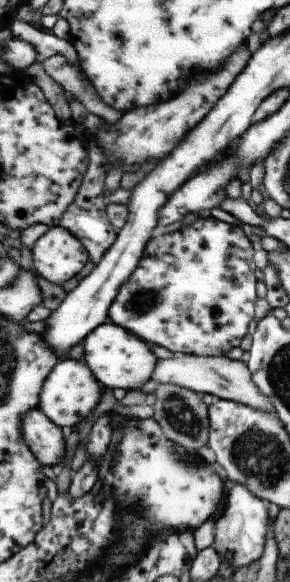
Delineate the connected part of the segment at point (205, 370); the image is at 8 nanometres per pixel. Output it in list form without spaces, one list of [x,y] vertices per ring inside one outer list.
[[[175,353],[166,359],[158,358],[156,367],[152,371],[152,380],[158,384],[172,384],[190,389],[201,395],[210,393],[216,398],[232,400],[252,409],[274,413],[274,405],[270,398],[260,393],[257,385],[252,381],[248,366],[240,360],[231,360],[226,356],[197,356]]]

